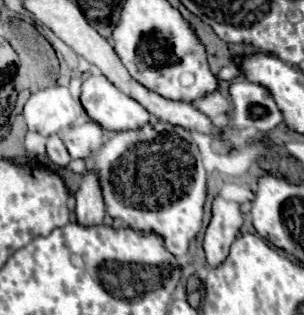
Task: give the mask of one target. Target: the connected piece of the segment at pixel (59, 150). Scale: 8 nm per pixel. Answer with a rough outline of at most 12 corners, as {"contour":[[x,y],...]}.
{"contour":[[58,135],[48,137],[46,155],[66,167],[70,155]]}

